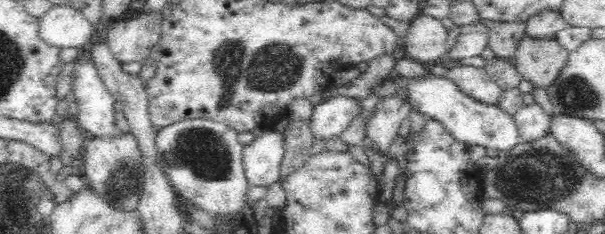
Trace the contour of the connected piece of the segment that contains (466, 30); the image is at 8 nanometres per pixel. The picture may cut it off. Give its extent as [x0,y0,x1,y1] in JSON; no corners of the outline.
[446,24,487,61]

